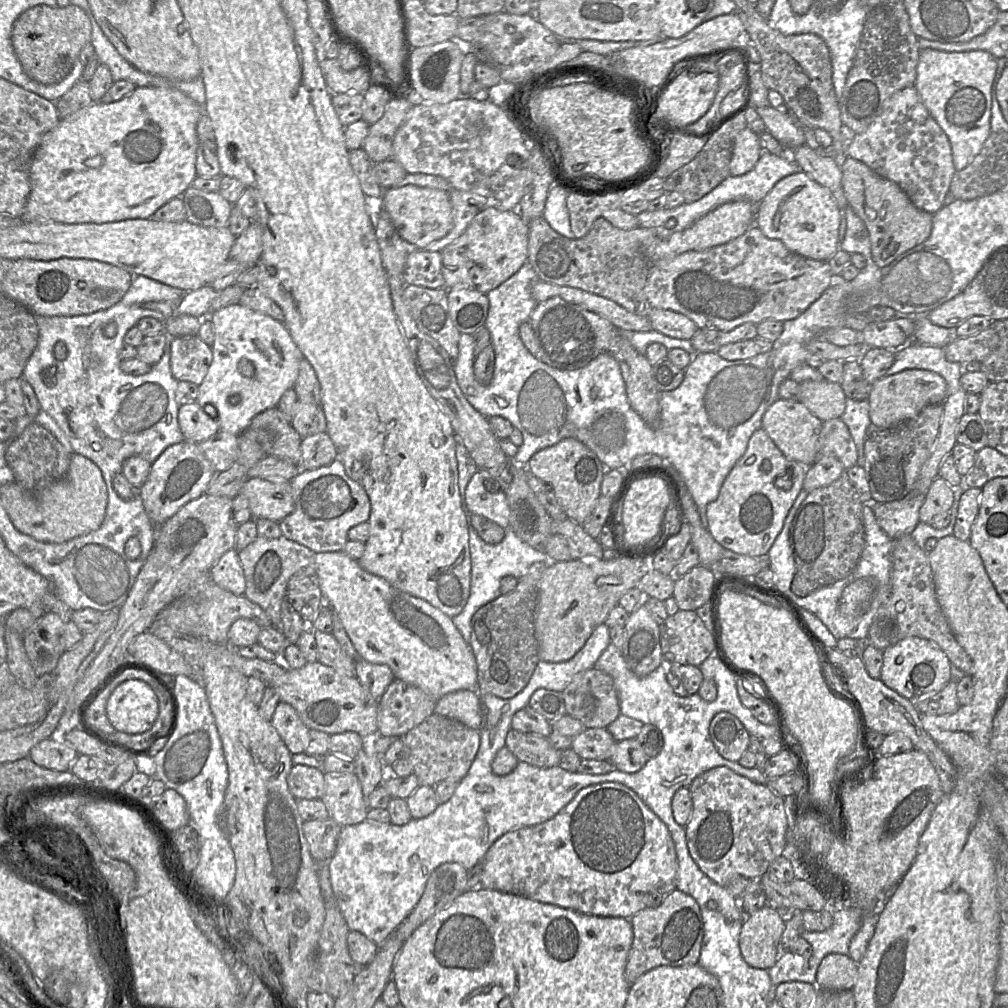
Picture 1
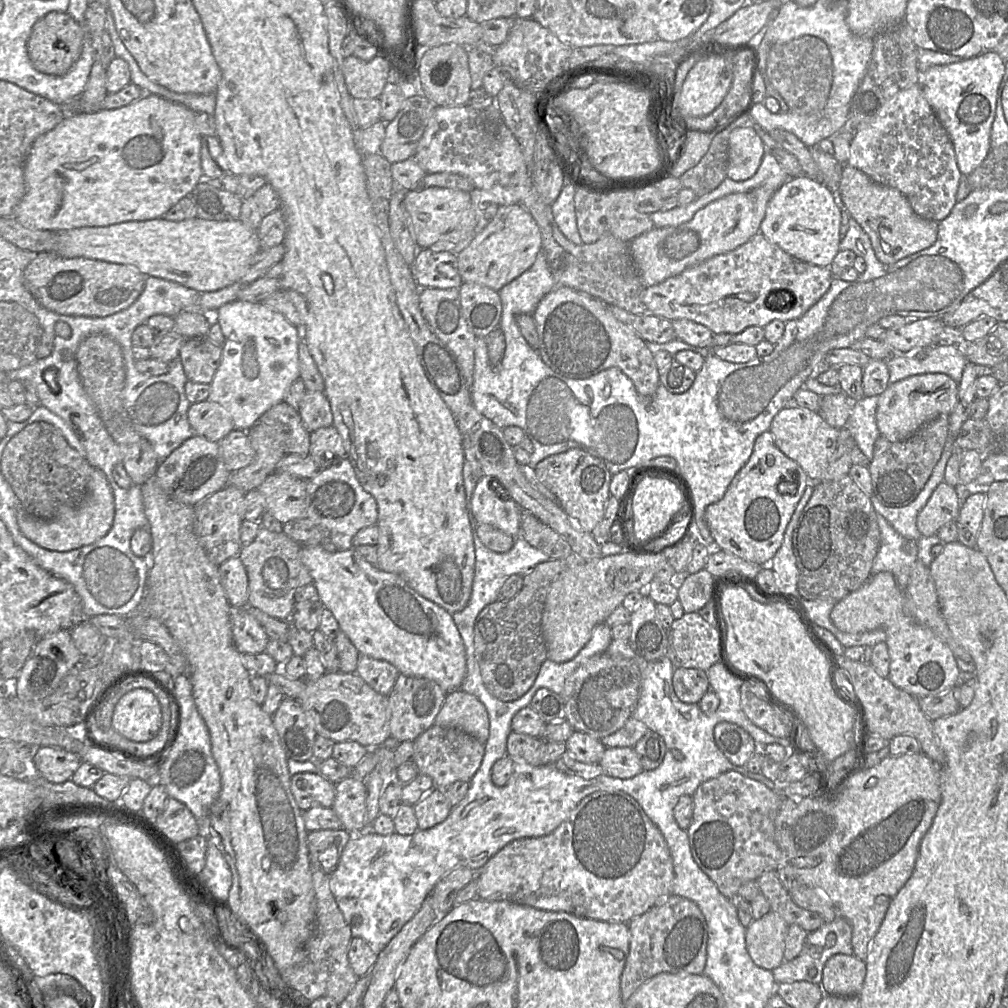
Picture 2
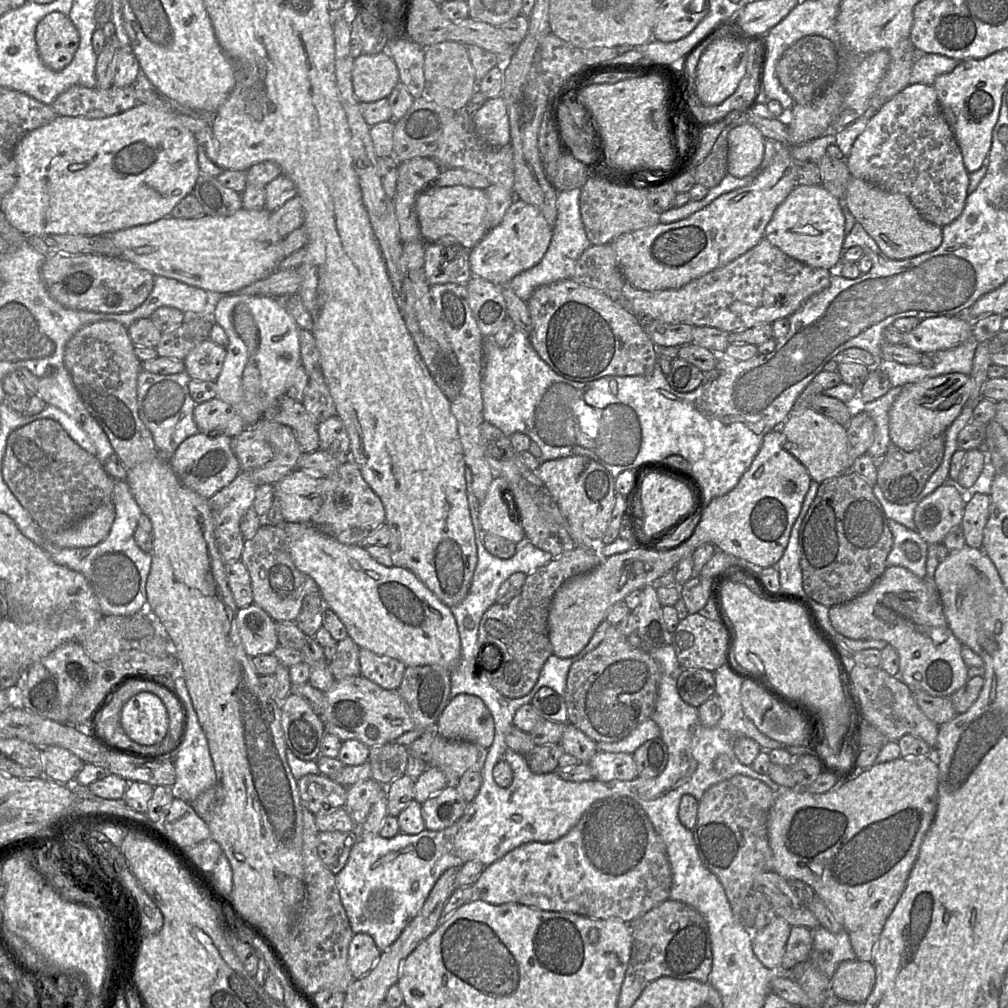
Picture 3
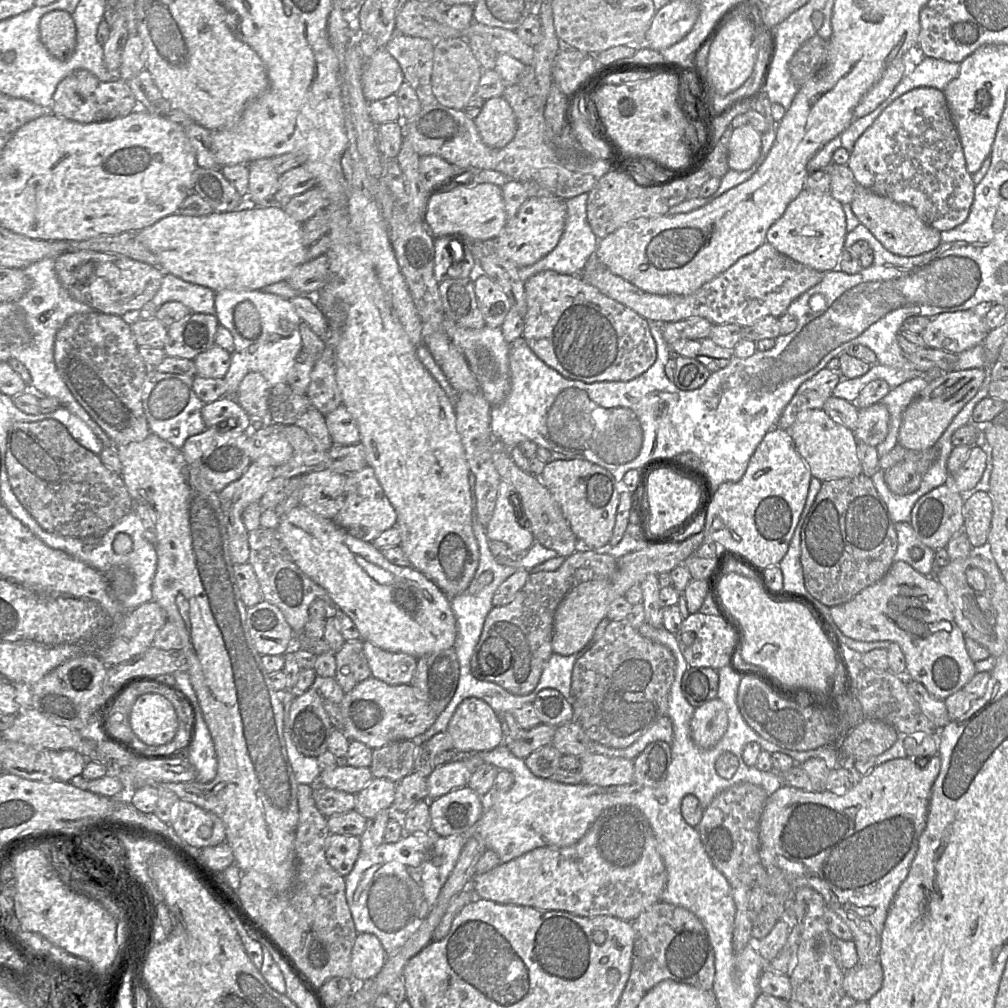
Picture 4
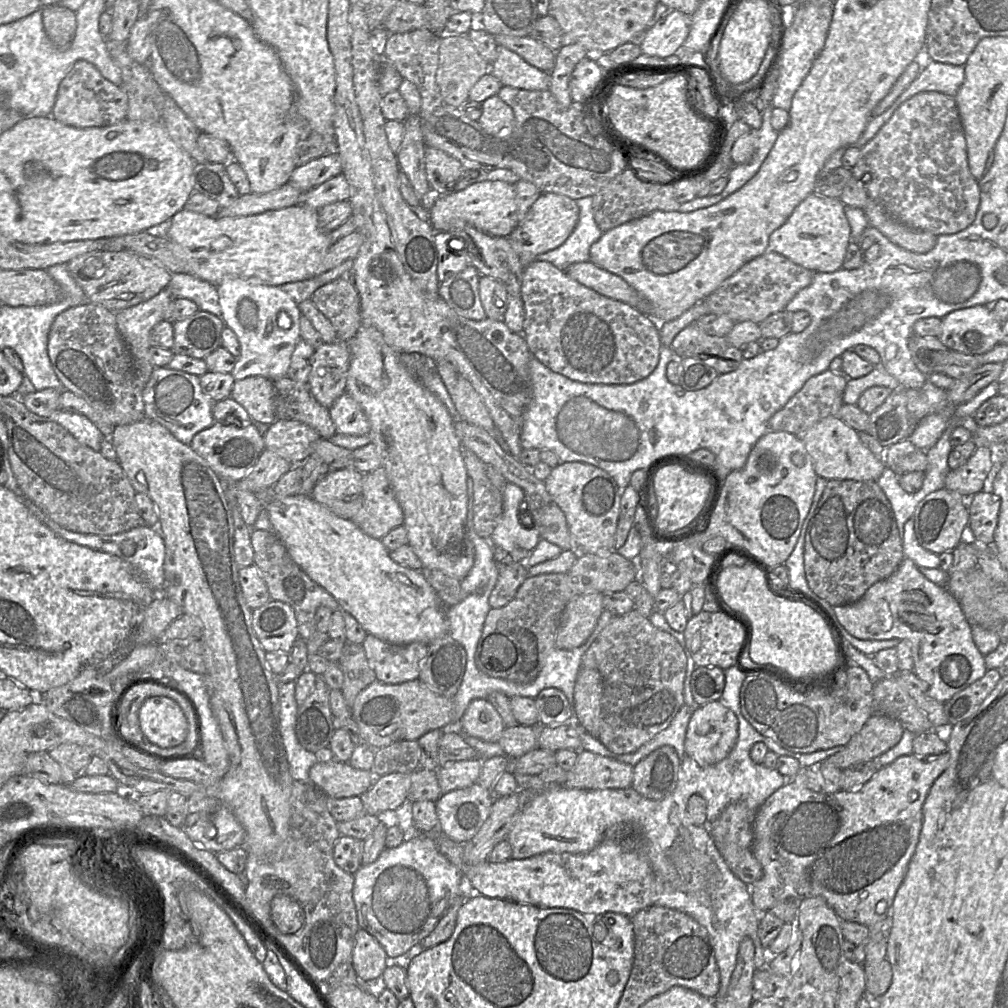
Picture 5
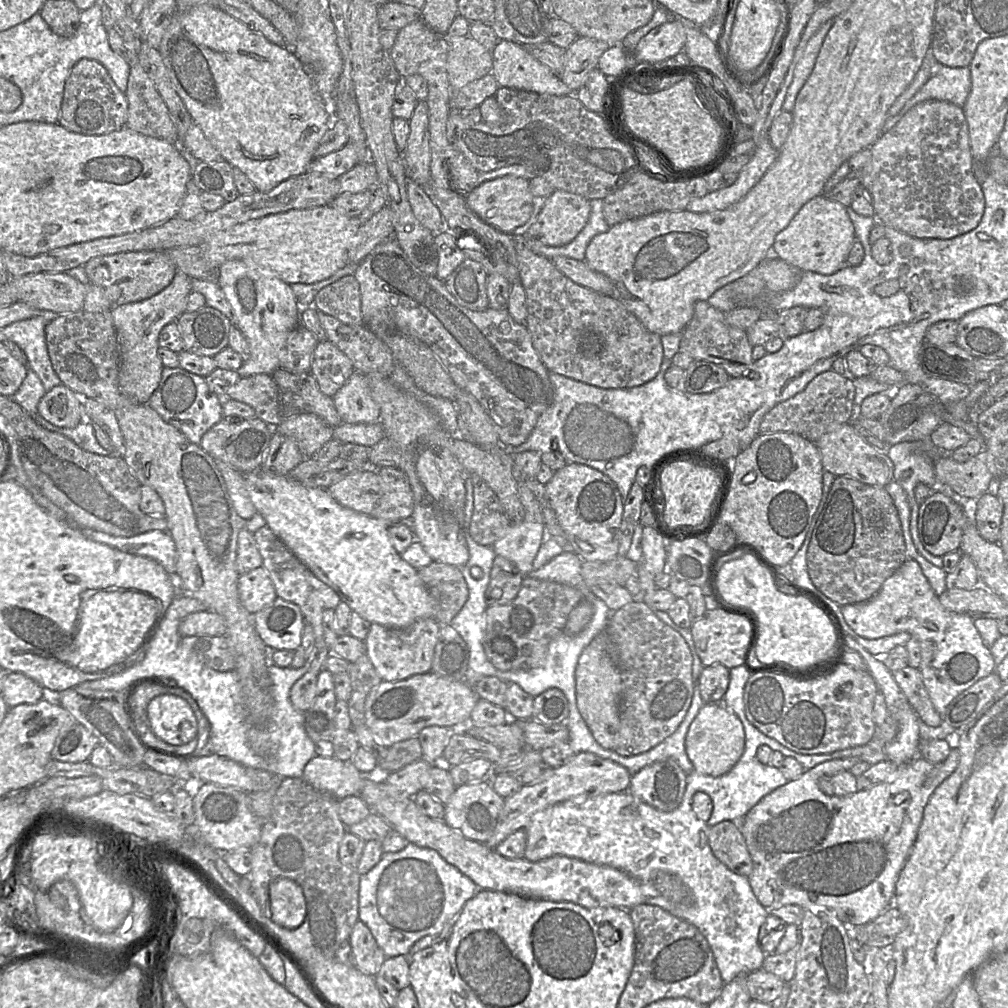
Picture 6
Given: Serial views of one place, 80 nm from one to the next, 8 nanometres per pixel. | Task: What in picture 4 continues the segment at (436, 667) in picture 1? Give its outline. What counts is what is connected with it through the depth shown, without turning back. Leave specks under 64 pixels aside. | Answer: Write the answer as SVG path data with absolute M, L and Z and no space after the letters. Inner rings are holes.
M300 505L279 518L276 532L298 568L323 587L334 607L353 621L361 640L385 651L405 653L418 659L425 654L454 647L457 626L450 598L417 569L390 563L371 542L353 537L332 519L319 516Z

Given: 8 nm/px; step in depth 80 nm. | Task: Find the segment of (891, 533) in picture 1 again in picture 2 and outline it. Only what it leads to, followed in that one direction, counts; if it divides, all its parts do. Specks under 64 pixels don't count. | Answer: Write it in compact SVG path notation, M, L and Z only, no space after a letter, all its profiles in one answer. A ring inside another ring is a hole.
M948 429L948 438L941 458L918 496L908 505L902 507L889 507L882 504L879 499L872 494L870 498L877 514L882 515L902 536L918 540L922 534L918 530L916 517L929 500L935 488L944 481L947 461L956 450L955 439L949 437Z

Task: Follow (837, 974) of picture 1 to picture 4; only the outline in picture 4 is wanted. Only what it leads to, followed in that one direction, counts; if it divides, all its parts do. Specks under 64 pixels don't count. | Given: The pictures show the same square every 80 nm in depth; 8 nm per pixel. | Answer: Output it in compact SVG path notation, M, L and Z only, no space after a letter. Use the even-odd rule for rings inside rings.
M879 961L869 964L858 964L845 970L843 989L845 996L857 1002L867 1002L882 987L883 969Z

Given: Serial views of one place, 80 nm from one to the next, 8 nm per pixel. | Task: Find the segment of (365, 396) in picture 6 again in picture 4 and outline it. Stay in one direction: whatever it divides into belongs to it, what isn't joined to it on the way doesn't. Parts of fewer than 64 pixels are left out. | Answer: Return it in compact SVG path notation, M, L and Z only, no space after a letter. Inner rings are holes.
M343 404L325 418L333 445L350 446L360 441L357 423Z

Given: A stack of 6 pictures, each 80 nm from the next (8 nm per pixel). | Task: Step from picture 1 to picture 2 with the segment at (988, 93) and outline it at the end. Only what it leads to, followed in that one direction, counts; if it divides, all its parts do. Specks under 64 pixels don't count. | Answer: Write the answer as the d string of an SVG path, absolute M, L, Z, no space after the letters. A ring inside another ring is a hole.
M993 50L947 65L934 65L921 74L924 97L948 132L963 176L975 170L990 150L998 89L1005 72L1004 60Z

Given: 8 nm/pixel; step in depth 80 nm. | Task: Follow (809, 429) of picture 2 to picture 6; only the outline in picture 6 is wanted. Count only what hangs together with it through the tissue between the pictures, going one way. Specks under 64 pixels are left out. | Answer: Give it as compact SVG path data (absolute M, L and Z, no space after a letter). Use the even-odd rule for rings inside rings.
M851 423L841 424L832 431L823 434L815 442L815 445L820 452L824 470L835 476L849 476L862 483L882 487L894 480L893 462L886 451L880 451L865 442Z

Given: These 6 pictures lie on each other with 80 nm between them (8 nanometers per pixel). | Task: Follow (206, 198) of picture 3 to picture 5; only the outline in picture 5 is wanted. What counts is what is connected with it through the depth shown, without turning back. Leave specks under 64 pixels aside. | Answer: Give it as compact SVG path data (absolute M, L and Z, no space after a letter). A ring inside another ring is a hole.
M220 163L195 164L192 186L194 192L215 200L220 208L230 206L239 197L227 174L226 165Z

